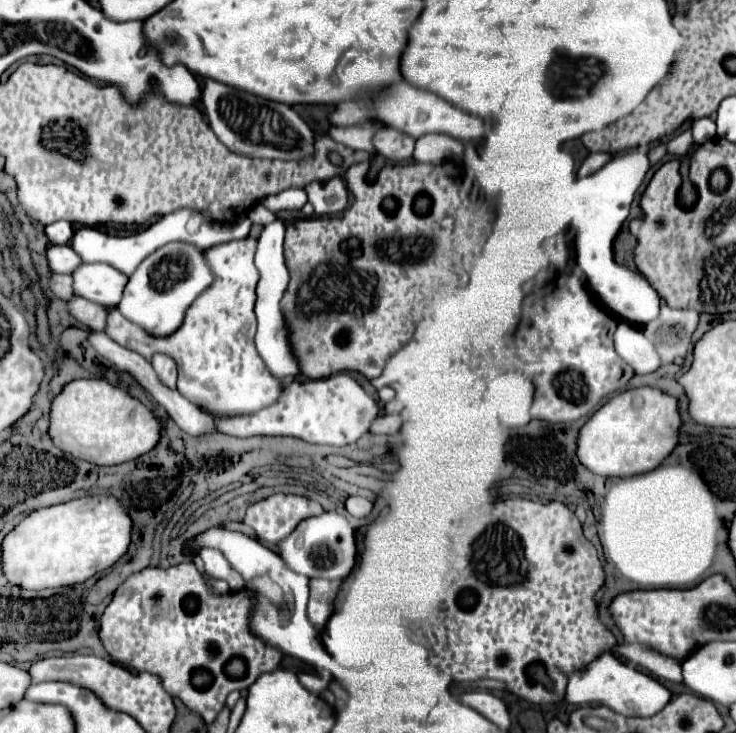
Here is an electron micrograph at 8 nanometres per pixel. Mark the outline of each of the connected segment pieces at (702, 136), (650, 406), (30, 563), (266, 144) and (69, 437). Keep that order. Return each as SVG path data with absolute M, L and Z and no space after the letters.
M699 118L693 122L693 138L697 144L703 144L715 136L715 122L711 118Z
M633 388L613 396L579 432L579 460L601 476L635 476L655 470L677 446L683 420L677 398L659 388Z
M87 496L31 512L3 540L3 572L11 584L43 590L85 582L113 566L131 544L133 520L113 496Z
M205 80L201 90L201 104L211 130L231 150L249 158L279 158L301 160L313 156L313 132L305 120L287 104L271 102L255 94L235 90L227 84Z
M73 380L53 400L49 434L55 446L59 446L63 452L99 466L113 466L113 464L123 464L127 460L135 460L151 452L151 448L155 448L155 444L161 438L161 422L143 402L133 398L121 386L113 386L107 380Z

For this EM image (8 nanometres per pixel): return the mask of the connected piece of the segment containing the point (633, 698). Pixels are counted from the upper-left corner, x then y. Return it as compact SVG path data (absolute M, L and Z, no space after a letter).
M605 652L583 670L573 672L569 676L569 684L565 692L565 702L569 704L605 704L613 712L625 716L651 716L659 712L669 700L671 694L665 686L661 686L655 678L627 666L611 652Z

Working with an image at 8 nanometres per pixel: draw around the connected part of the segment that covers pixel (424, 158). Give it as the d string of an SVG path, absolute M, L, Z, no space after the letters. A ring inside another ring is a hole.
M427 134L417 138L415 162L439 164L447 156L463 156L463 144L447 134Z

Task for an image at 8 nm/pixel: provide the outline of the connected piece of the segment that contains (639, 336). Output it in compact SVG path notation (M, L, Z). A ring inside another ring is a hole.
M619 326L615 332L617 354L635 370L635 374L649 374L661 366L655 344L633 326Z

